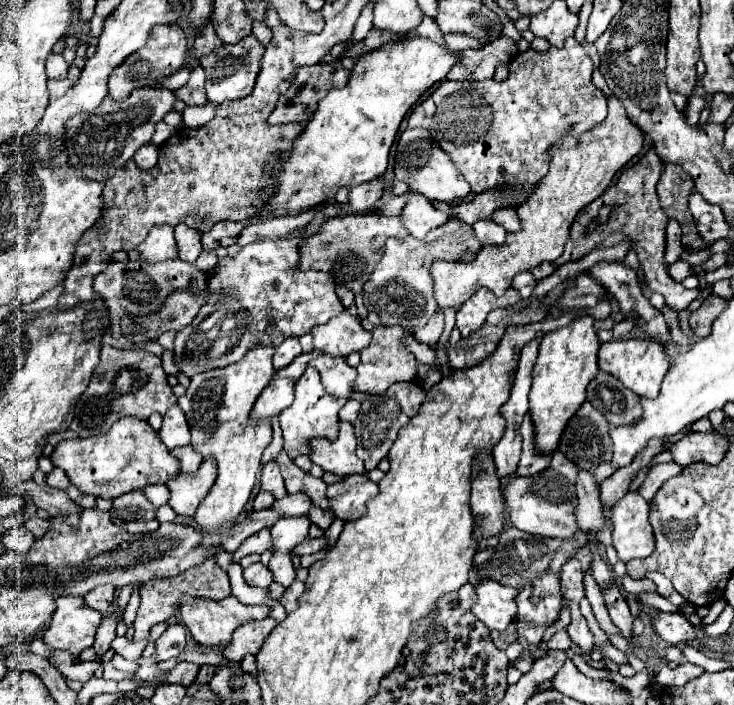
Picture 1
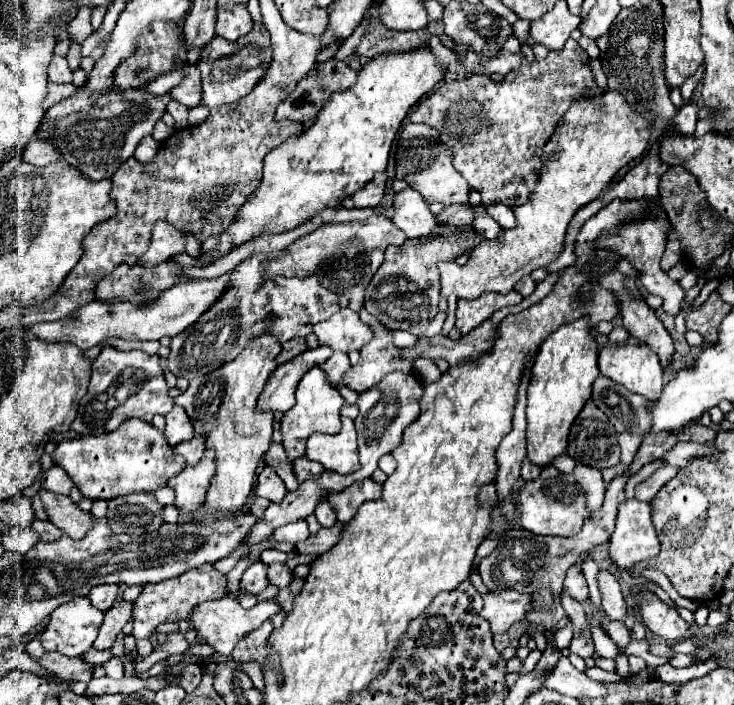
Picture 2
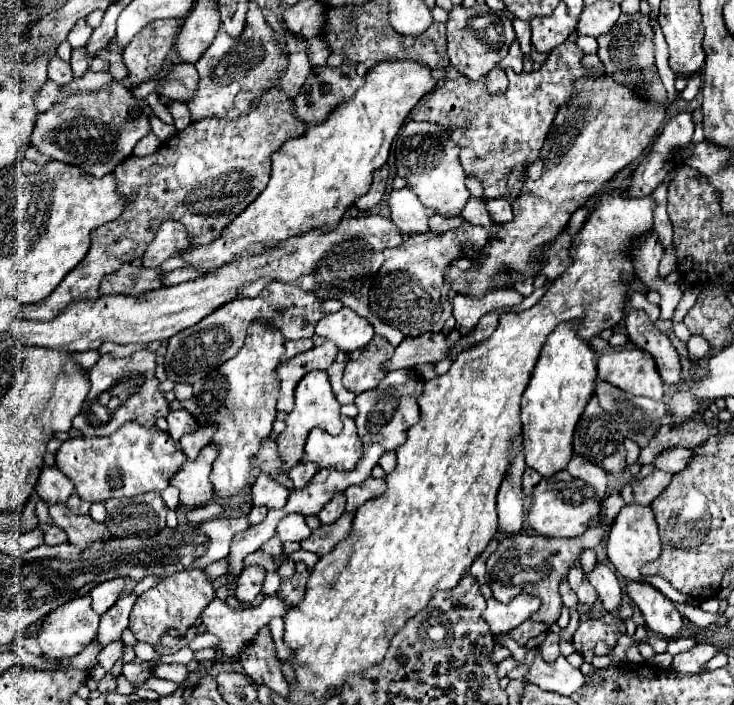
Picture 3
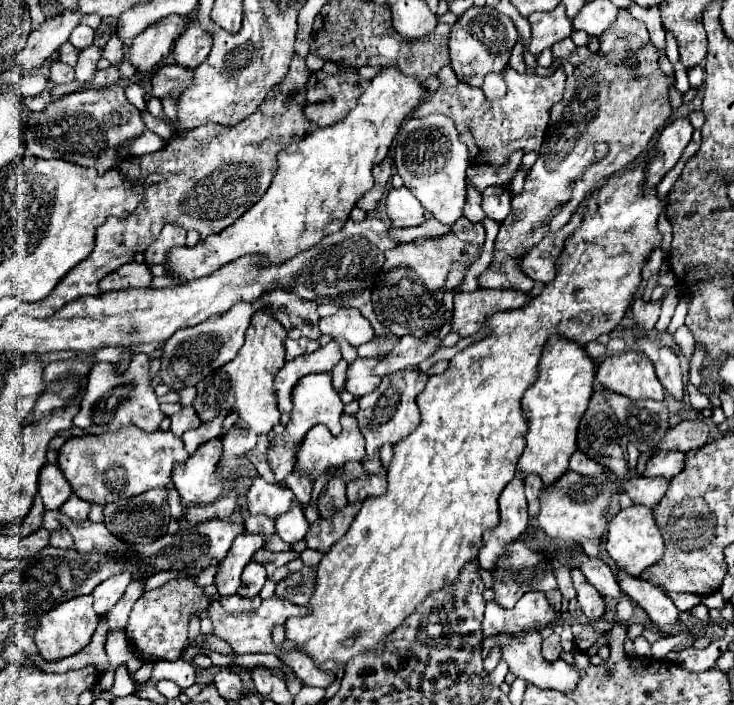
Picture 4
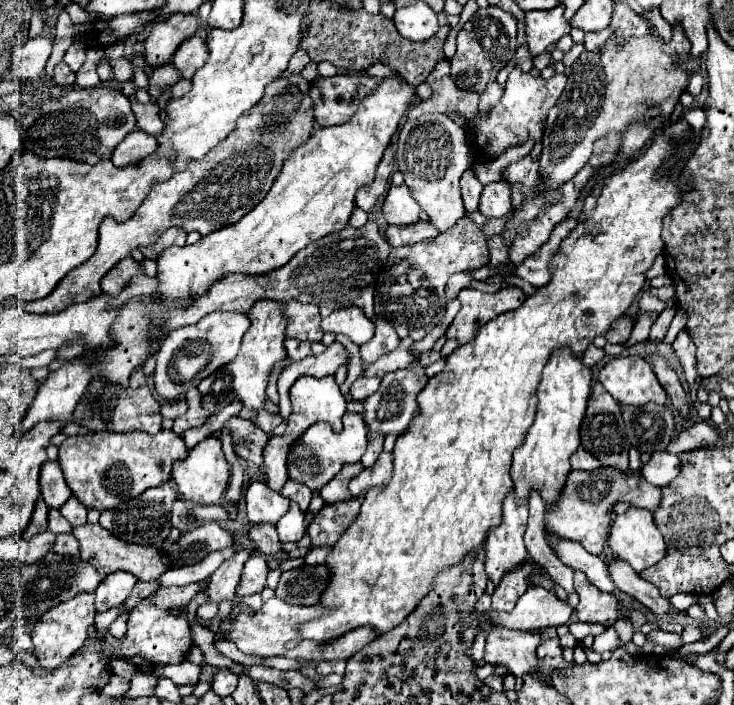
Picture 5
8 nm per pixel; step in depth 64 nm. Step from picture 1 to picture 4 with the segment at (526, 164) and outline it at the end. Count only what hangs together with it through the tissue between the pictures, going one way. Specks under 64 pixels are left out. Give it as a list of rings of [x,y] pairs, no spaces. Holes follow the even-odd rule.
[[[564,38],[554,46],[554,58],[568,58],[576,50],[576,44],[570,38]],[[444,66],[436,76],[440,80],[440,86],[434,94],[428,94],[420,102],[422,114],[440,112],[452,118],[460,132],[460,138],[464,140],[464,144],[468,144],[472,162],[494,164],[494,166],[506,164],[508,156],[518,148],[522,148],[524,152],[540,148],[548,126],[550,108],[562,100],[566,82],[566,74],[560,66],[550,78],[540,78],[538,74],[520,74],[512,68],[506,68],[506,86],[508,86],[506,96],[496,102],[488,102],[484,100],[480,88],[472,88],[456,80],[456,74],[452,72],[450,66]]]

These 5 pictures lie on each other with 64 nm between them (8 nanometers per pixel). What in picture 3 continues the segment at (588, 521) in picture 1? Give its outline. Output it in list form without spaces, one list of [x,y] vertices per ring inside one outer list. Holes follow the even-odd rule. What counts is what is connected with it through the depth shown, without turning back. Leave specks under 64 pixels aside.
[[[572,456],[572,460],[568,462],[566,470],[568,470],[572,476],[576,476],[576,478],[588,482],[588,484],[592,484],[592,486],[596,488],[598,498],[604,498],[604,496],[606,496],[606,482],[608,482],[608,480],[606,480],[606,472],[604,472],[600,466],[590,464],[588,460],[584,460],[584,458],[580,458],[580,456]]]

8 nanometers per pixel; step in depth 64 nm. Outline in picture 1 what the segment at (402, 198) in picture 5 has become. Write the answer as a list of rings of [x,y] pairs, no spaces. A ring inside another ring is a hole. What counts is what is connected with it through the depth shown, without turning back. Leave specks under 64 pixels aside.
[[[412,194],[402,208],[402,224],[414,238],[424,238],[432,228],[444,224],[448,216],[436,210],[422,194]]]

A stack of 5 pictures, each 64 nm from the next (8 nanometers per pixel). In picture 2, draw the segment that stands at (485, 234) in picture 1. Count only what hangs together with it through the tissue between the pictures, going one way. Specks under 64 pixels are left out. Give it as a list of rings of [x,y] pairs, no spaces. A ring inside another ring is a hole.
[[[478,204],[478,206],[474,206],[474,208],[476,208],[476,212],[474,212],[472,228],[476,228],[476,232],[478,232],[480,236],[484,236],[484,238],[496,238],[496,236],[502,232],[502,228],[486,214],[486,208],[484,208],[482,204]]]

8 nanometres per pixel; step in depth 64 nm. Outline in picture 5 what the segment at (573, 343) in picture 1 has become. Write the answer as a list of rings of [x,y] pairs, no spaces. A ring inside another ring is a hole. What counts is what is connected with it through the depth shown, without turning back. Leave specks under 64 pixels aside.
[[[568,348],[554,352],[542,372],[542,380],[536,390],[538,412],[524,444],[516,448],[512,464],[514,494],[518,504],[526,504],[530,492],[536,490],[546,506],[556,506],[570,472],[570,454],[580,446],[580,424],[592,390],[592,372],[580,358],[572,358],[570,354],[572,352],[568,352]]]

